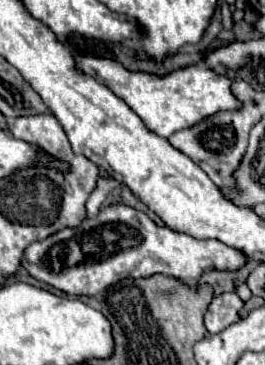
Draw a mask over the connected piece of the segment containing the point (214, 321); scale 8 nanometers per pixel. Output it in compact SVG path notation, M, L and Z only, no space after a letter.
M225 292L215 296L205 314L205 326L209 334L219 334L233 322L239 322L241 308L243 308L243 300L235 292Z

